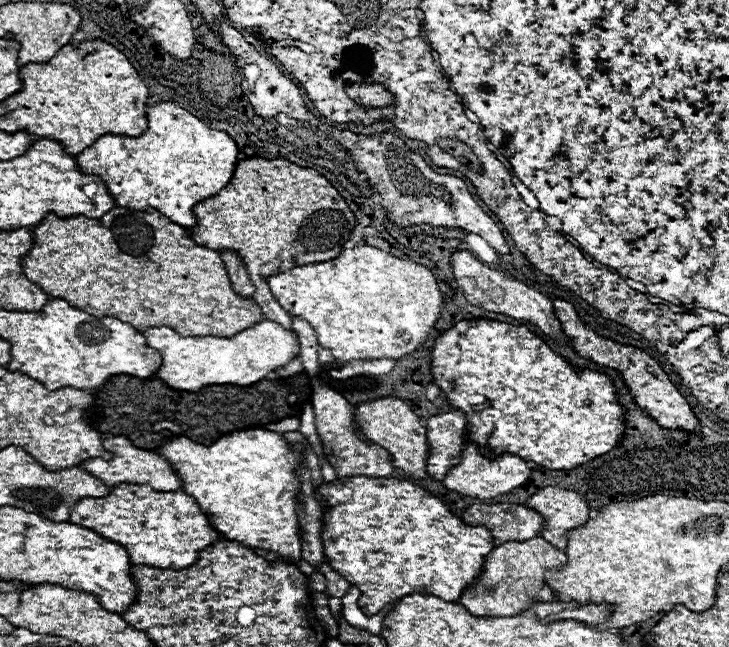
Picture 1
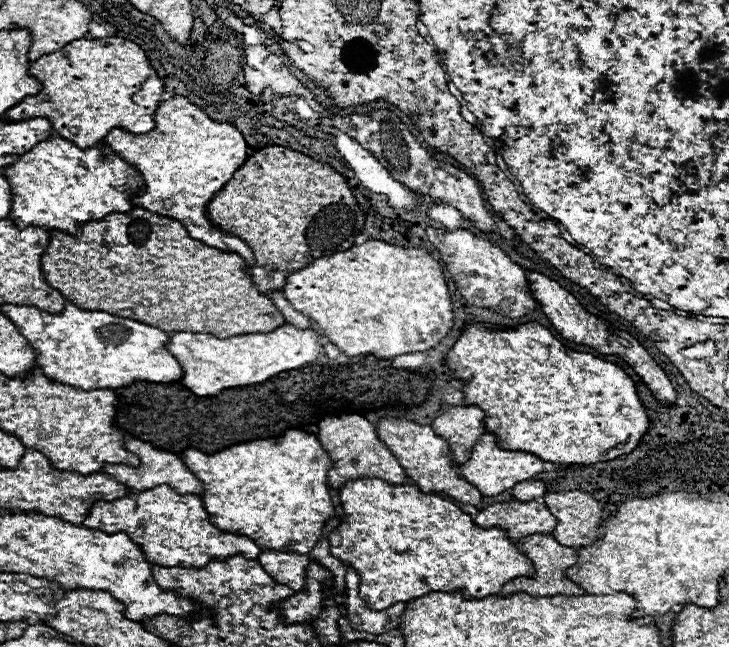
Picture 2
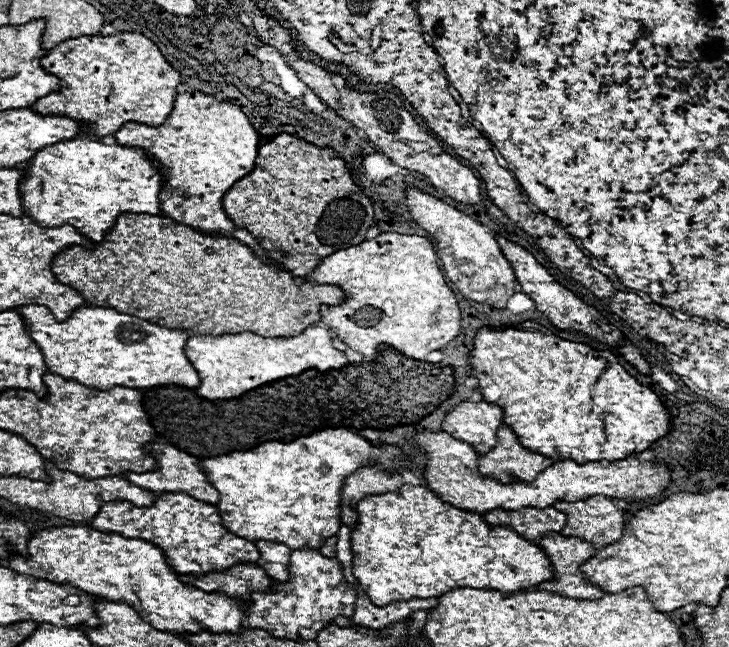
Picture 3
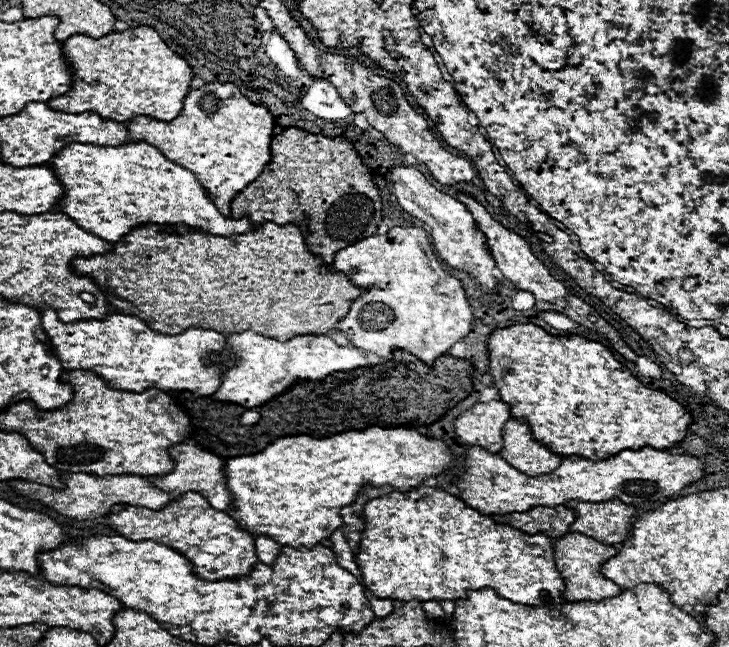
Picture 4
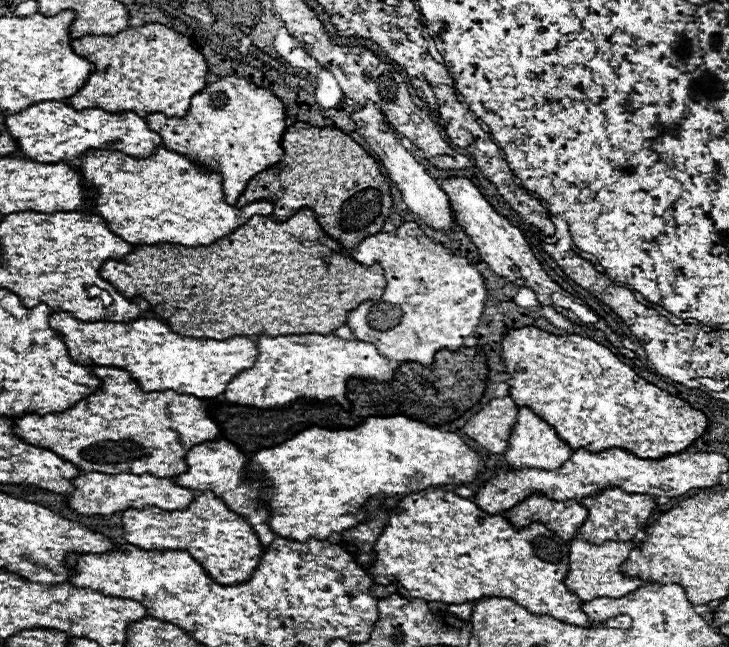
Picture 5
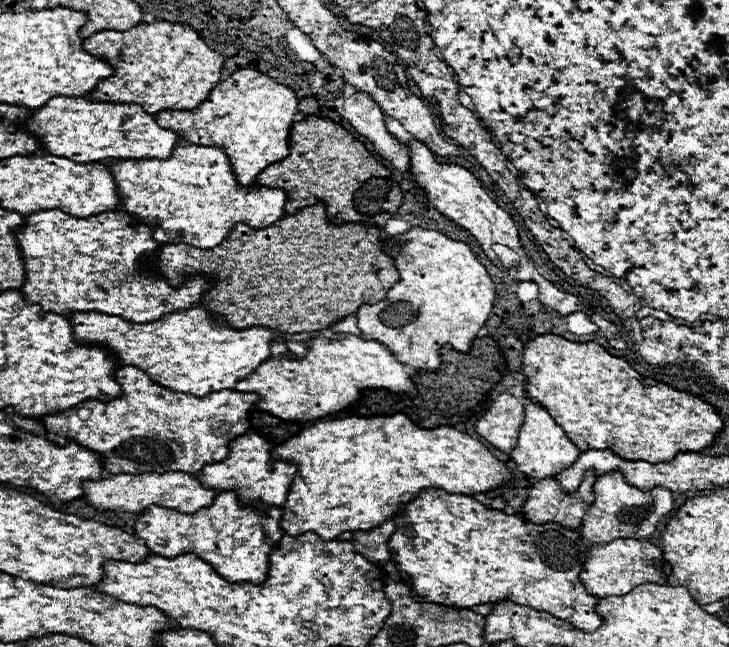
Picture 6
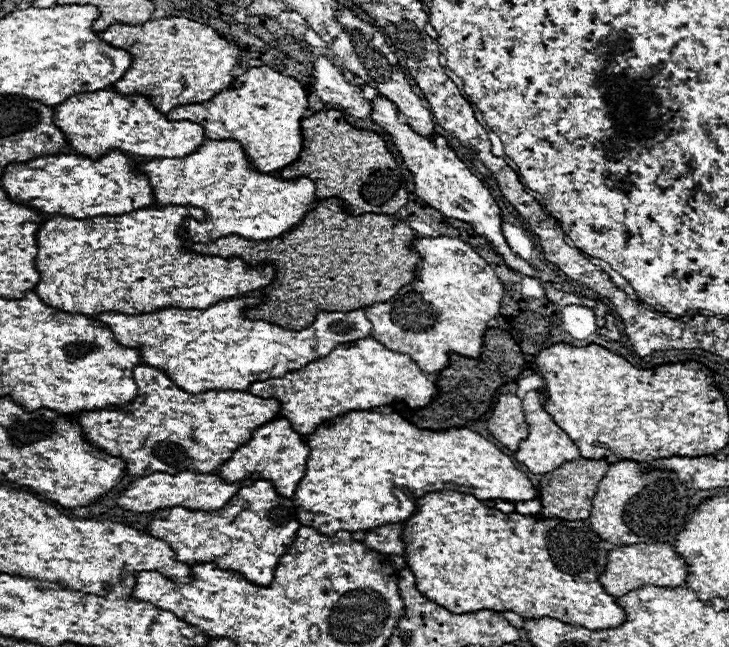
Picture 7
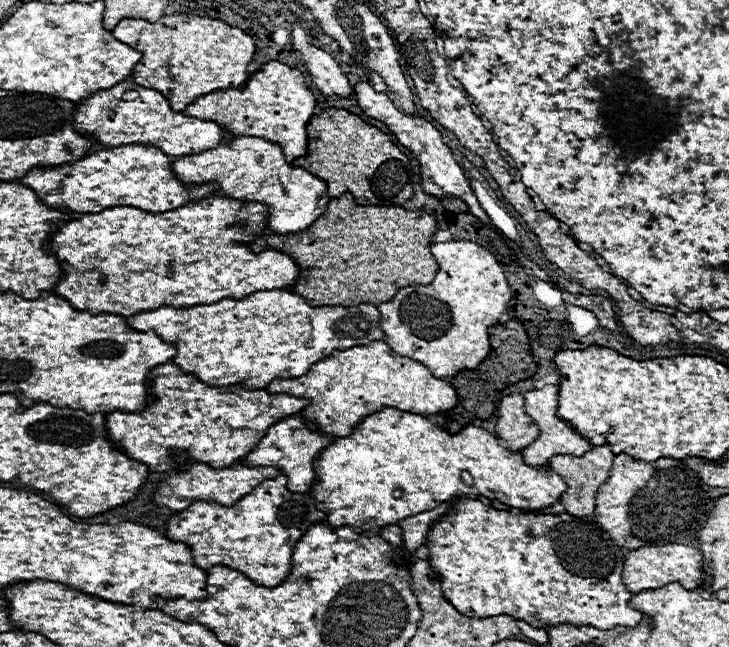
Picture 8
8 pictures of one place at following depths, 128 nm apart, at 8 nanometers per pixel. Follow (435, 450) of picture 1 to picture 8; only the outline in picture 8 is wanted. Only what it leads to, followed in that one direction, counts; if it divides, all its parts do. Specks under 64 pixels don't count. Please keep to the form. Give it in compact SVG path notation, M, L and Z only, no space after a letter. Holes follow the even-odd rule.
M510 394L497 403L496 436L510 450L522 450L538 438L538 428L524 412L524 396Z

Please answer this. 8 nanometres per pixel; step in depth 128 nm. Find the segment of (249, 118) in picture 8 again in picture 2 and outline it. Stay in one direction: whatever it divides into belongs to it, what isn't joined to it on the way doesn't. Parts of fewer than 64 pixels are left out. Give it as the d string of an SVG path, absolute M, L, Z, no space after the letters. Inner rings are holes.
M172 96L162 102L154 112L156 128L146 134L130 134L124 130L112 130L100 144L108 146L124 162L132 164L144 178L144 188L132 196L132 206L152 210L160 216L178 220L192 238L218 248L222 252L234 252L244 258L250 270L252 250L236 236L228 236L216 230L206 218L208 202L218 190L232 180L232 174L246 162L248 144L232 124L220 124L210 120L200 108L190 104L184 96Z

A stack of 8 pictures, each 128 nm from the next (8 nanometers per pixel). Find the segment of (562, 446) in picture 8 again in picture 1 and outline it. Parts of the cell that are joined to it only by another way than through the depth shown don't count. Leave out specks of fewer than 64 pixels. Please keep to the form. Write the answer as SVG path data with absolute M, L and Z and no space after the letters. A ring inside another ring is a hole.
M474 444L464 446L460 454L462 454L460 462L448 470L448 474L444 476L442 484L444 484L446 490L458 492L462 496L480 498L480 500L496 498L500 494L506 494L506 492L522 486L528 480L528 476L530 476L528 462L524 462L522 458L518 458L514 454L504 454L504 456L498 456L498 458L490 460L490 458L484 458Z

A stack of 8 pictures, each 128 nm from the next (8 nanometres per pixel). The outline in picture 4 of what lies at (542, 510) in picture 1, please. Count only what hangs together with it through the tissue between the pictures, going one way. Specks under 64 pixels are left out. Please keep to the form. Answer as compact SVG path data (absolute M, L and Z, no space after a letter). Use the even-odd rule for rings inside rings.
M618 498L604 502L576 502L566 504L574 510L576 520L570 526L570 532L580 532L602 544L620 544L630 536L634 524L634 506L624 504Z

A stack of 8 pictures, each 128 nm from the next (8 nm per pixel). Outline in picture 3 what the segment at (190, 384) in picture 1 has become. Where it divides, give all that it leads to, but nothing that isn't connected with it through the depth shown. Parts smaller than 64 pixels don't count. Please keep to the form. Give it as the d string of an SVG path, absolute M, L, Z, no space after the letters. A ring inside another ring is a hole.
M308 326L298 336L258 336L252 332L224 334L224 336L190 336L186 342L186 358L198 372L200 386L198 396L216 400L220 396L240 396L240 392L250 392L260 384L280 380L284 376L294 376L308 368L342 368L348 364L346 356L332 346L332 336L328 328Z

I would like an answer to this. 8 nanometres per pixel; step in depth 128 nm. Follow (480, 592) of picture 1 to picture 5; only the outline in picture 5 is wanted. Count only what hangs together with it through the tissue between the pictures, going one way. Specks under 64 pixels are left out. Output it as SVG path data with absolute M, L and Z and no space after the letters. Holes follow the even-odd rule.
M572 538L568 544L568 574L564 578L564 584L572 594L576 594L580 600L588 602L592 598L620 598L636 588L640 588L644 582L638 578L628 578L620 574L620 564L628 558L630 548L634 548L634 542L604 542L602 546L590 544L586 540Z

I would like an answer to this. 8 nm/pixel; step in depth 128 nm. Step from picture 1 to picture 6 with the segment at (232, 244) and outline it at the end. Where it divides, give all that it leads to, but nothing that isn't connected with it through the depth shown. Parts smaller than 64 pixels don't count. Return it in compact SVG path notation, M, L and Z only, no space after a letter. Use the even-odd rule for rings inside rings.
M306 116L292 124L290 154L260 172L254 186L282 188L286 192L286 216L296 214L300 208L324 202L326 218L332 224L360 222L382 228L402 204L402 190L396 180L392 180L392 172L348 130L330 118L318 116Z

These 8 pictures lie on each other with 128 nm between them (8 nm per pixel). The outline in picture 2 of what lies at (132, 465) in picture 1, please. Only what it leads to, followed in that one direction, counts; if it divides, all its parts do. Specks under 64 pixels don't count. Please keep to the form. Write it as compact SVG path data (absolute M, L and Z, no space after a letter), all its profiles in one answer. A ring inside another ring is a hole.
M126 440L124 442L124 450L136 454L140 458L140 466L128 466L128 464L104 464L100 472L110 474L116 482L120 482L122 486L130 488L130 490L148 490L160 484L168 484L170 488L174 488L180 494L202 494L202 482L184 466L184 462L170 452L160 452L158 448L152 448L150 444L144 444L140 440Z

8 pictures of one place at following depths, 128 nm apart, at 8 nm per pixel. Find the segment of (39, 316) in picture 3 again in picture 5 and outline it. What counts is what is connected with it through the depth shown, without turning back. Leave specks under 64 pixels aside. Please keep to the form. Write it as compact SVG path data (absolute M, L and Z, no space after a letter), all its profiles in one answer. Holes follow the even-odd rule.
M54 312L48 324L56 334L62 336L72 362L126 370L144 392L174 390L178 394L192 394L196 398L216 398L226 390L228 382L238 372L254 364L258 354L252 338L190 338L174 334L164 322L152 318L140 318L132 322L82 322L70 314Z

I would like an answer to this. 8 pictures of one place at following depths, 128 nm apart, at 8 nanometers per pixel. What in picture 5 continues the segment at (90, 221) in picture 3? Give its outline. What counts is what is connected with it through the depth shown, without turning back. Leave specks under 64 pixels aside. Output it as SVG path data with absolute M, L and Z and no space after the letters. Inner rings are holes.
M156 148L148 158L124 156L122 152L88 150L80 156L78 172L86 182L94 206L88 210L102 216L108 228L130 244L172 242L182 246L212 244L252 216L270 216L272 202L252 202L244 208L228 206L222 194L220 174L200 172L186 156Z

